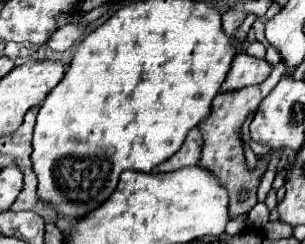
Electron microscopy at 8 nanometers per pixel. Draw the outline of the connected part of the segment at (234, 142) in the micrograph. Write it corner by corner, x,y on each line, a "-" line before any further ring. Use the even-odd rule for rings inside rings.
280,61
278,65
274,65
270,77
266,81
262,81
260,85
250,85
250,87
242,87
242,89
236,89
236,91
220,93
216,97
216,101
212,103
212,113
210,113
208,121
204,121
204,125
200,127
202,133
204,133
204,149
202,149
200,165
206,167
206,169
212,169
216,173
216,177
222,181
222,185
230,191
230,217
248,213
254,207
258,181
260,181
260,177
264,175
264,169
266,169
266,165
260,163
258,171
248,171
246,159
244,159
244,141
240,139
242,125
258,109
262,99
268,97
268,93
276,87
276,83
284,75
288,75
288,67
286,67
284,61
-
240,195
244,195
244,201
240,201

